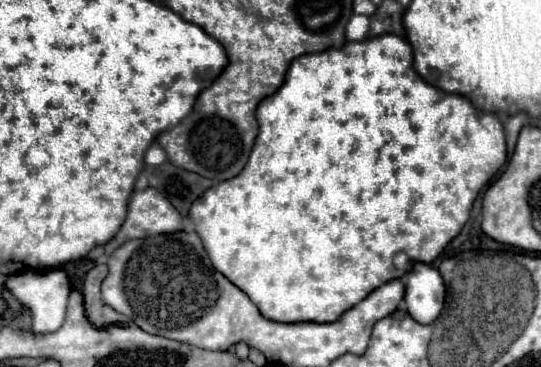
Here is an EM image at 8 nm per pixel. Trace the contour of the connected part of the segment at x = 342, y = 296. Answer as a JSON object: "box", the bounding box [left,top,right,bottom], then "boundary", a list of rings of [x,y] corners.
{"box":[189,34,507,322],"boundary":[[[395,34],[371,36],[361,42],[345,42],[341,48],[327,48],[323,52],[295,58],[281,88],[259,102],[257,122],[259,134],[245,168],[235,178],[223,180],[217,184],[217,188],[213,186],[203,196],[199,196],[189,208],[189,218],[195,224],[195,232],[203,240],[213,268],[225,274],[225,278],[229,278],[237,288],[241,288],[257,304],[265,318],[275,322],[335,322],[345,310],[361,302],[369,292],[405,274],[405,270],[399,270],[393,264],[393,258],[399,252],[407,254],[409,266],[415,262],[431,264],[461,232],[479,190],[507,162],[505,132],[497,114],[481,112],[469,102],[469,98],[461,94],[443,94],[435,86],[427,84],[413,68],[413,52],[409,42]]]}

